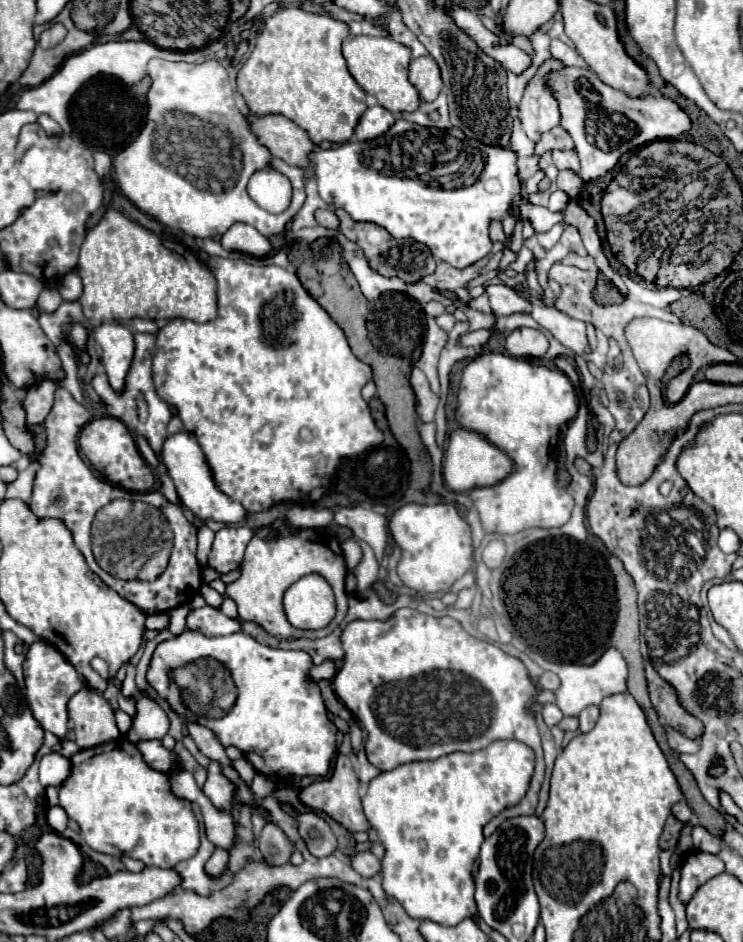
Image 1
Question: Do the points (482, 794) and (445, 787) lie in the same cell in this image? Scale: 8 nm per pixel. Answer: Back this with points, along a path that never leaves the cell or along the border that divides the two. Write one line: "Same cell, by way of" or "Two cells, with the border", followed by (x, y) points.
Same cell, by way of (464, 793)

